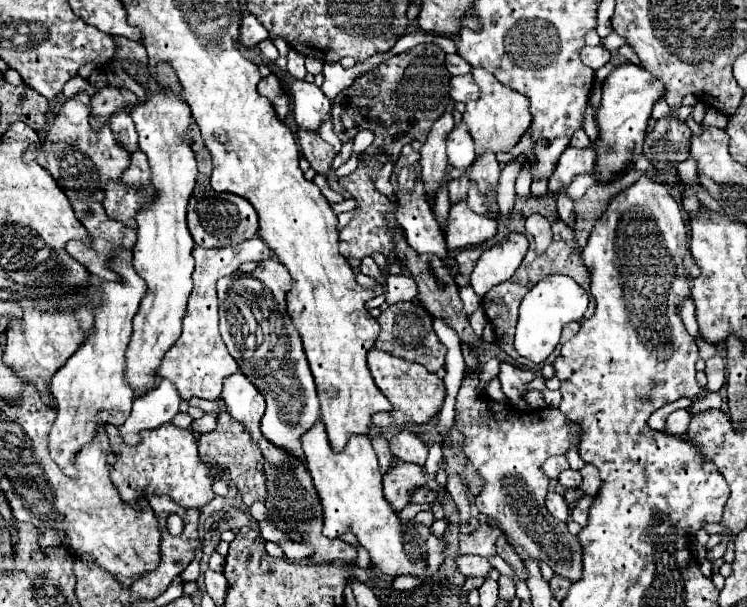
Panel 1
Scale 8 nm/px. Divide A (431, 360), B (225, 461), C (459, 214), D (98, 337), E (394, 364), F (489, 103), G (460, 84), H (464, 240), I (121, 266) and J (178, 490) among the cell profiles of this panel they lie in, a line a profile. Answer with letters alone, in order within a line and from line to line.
A
B
C H
D I
E
F
G
J

